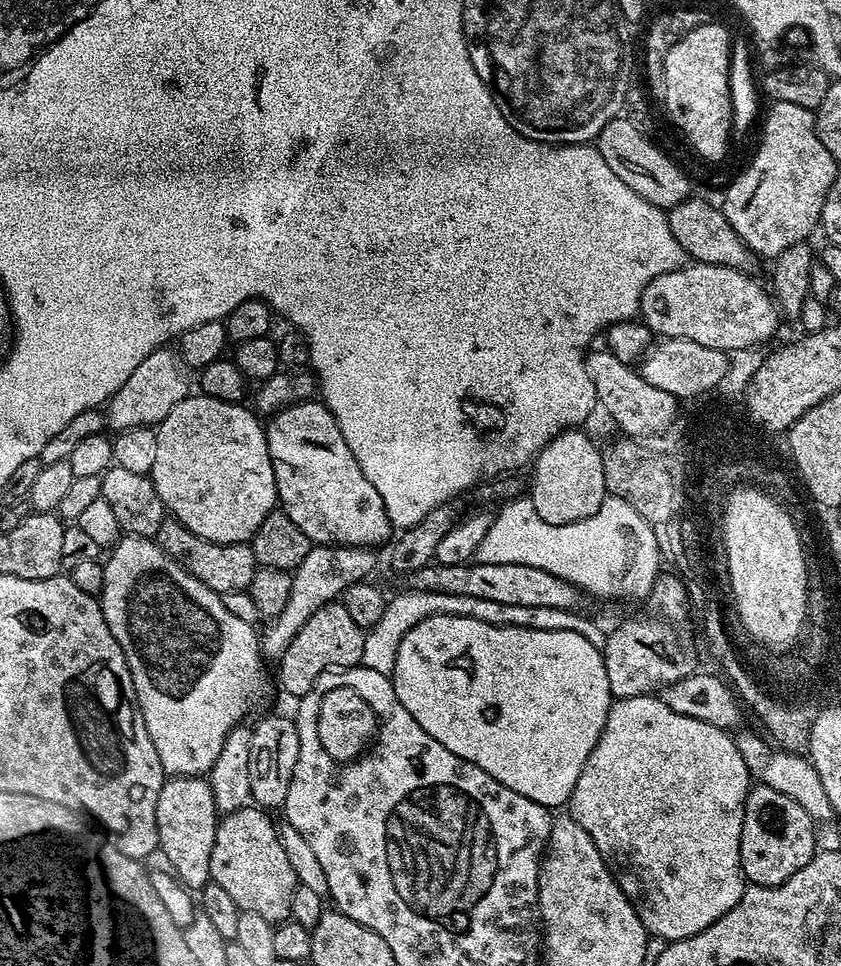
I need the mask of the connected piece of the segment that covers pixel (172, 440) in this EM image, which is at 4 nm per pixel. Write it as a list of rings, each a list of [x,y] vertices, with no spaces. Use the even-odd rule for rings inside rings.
[[[190,394],[185,400],[178,402],[178,406],[174,406],[174,410],[170,410],[170,414],[166,414],[164,421],[156,428],[158,454],[154,458],[154,466],[150,475],[158,490],[158,498],[162,498],[165,509],[180,523],[186,525],[191,532],[215,544],[243,544],[251,541],[253,534],[258,530],[258,526],[262,526],[262,518],[271,514],[278,504],[276,483],[274,482],[274,466],[268,449],[268,433],[261,417],[251,407],[248,407],[249,409],[244,407],[243,403],[231,404],[203,394]]]

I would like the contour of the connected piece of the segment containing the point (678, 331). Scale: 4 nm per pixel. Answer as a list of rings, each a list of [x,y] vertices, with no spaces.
[[[695,262],[651,280],[640,299],[638,316],[657,337],[690,339],[727,354],[766,343],[782,321],[771,291],[749,273]]]

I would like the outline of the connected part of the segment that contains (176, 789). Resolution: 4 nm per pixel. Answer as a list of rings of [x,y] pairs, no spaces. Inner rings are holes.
[[[173,776],[165,779],[158,794],[156,825],[158,826],[158,848],[168,859],[167,867],[177,876],[184,887],[201,891],[210,881],[210,854],[214,854],[214,834],[218,813],[214,806],[214,794],[207,779],[199,776]]]

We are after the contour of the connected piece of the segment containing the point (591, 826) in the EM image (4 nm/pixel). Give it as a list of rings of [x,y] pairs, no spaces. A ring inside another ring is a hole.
[[[659,695],[626,696],[613,699],[612,709],[608,712],[606,726],[594,746],[590,750],[590,758],[586,758],[586,766],[582,766],[582,774],[578,774],[578,782],[574,782],[572,796],[566,808],[572,817],[594,838],[594,846],[608,862],[612,877],[618,882],[620,889],[629,900],[636,905],[636,913],[647,930],[649,937],[660,939],[660,942],[671,942],[690,938],[694,934],[704,932],[706,926],[718,922],[722,914],[726,914],[740,901],[746,881],[740,870],[740,839],[742,838],[742,822],[744,821],[744,803],[748,797],[750,777],[746,770],[746,762],[742,762],[742,754],[738,750],[735,739],[725,729],[710,726],[710,722],[702,722],[698,718],[690,718],[686,714],[678,714],[666,706]]]

